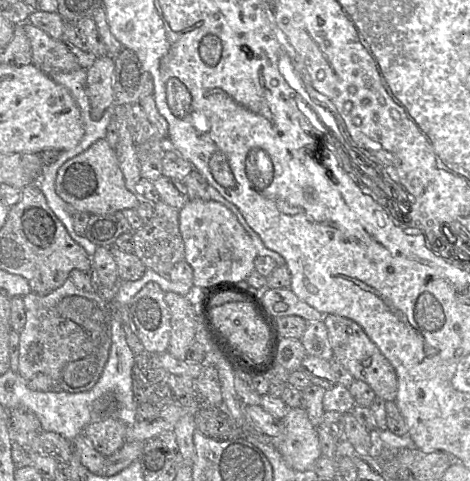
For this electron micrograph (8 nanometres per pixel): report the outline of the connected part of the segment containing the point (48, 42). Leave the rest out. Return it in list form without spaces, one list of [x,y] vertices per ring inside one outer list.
[[[30,23],[23,25],[31,44],[32,64],[45,74],[71,72],[82,68],[61,40],[55,40]]]

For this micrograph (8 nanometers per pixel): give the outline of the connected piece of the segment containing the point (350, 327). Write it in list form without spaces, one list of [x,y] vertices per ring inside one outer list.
[[[333,314],[325,315],[323,322],[328,330],[333,357],[355,380],[368,384],[377,397],[382,398],[384,401],[395,401],[398,393],[396,371],[379,348],[366,335],[362,327],[351,319]]]

